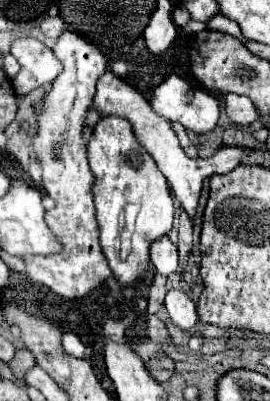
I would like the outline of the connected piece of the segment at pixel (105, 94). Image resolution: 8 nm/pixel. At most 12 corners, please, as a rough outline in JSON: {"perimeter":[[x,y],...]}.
{"perimeter":[[105,72],[91,110],[131,122],[193,220],[203,180],[253,154],[221,146],[193,160],[171,122],[133,86]]}

